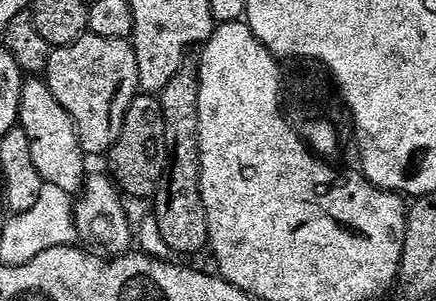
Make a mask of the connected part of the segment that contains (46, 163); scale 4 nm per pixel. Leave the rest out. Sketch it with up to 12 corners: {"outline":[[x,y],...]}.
{"outline":[[43,78],[21,82],[16,118],[41,180],[86,178],[72,118]]}

